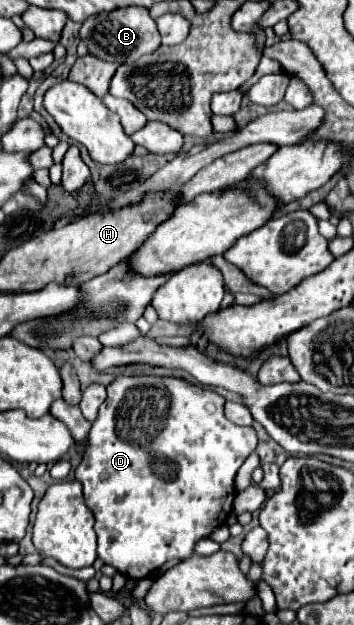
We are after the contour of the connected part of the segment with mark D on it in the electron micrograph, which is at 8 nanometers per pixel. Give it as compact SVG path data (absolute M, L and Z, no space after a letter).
M117 376L113 384L107 386L107 400L99 408L99 418L93 422L93 428L87 436L87 450L83 454L81 464L75 468L75 480L83 484L85 504L95 516L95 532L97 532L97 556L105 562L115 566L123 576L139 580L155 572L167 560L187 560L193 556L193 548L201 538L207 538L217 526L225 524L227 516L233 512L233 498L235 498L235 474L245 462L245 458L257 446L257 434L251 426L237 426L223 414L225 398L193 386L181 378L157 378L157 376Z

